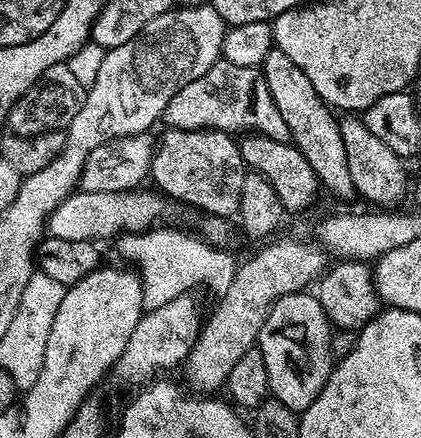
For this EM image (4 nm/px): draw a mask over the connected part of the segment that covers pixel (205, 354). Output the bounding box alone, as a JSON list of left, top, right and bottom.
[185,237,325,391]

